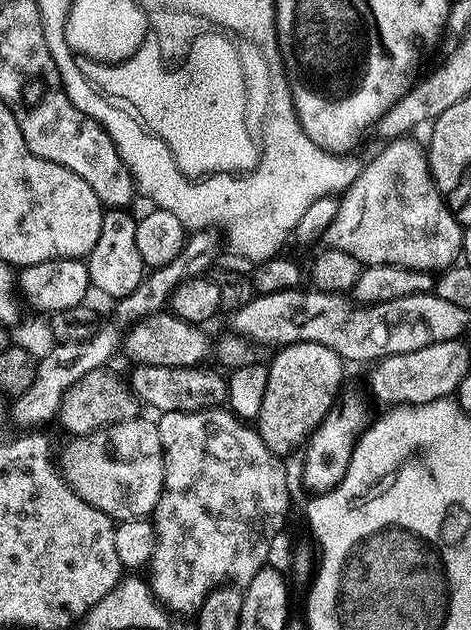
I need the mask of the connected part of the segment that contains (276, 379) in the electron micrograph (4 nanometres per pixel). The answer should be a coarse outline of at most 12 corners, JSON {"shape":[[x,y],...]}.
{"shape":[[315,342],[267,365],[257,431],[288,455],[336,408],[345,362]]}

